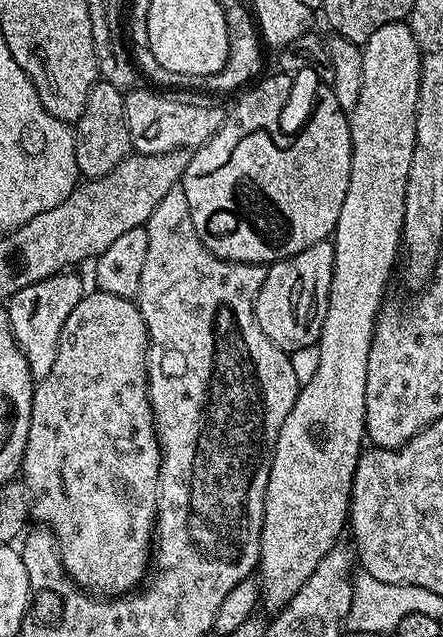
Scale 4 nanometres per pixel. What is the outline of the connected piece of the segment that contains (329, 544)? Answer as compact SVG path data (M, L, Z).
M399 22L396 24L385 24L368 38L366 44L361 45L362 57L364 58L364 86L360 86L360 98L356 98L356 106L349 112L350 118L350 137L352 138L352 170L348 178L348 194L344 194L344 206L340 206L340 218L334 227L332 243L334 246L334 273L330 283L330 293L328 294L328 306L324 314L324 326L322 333L316 345L318 350L318 365L316 374L312 374L312 382L301 385L298 389L298 397L288 410L288 418L284 418L284 426L280 426L280 438L276 438L274 447L274 457L270 463L270 477L268 478L268 490L266 491L266 501L264 502L264 522L262 523L262 533L260 534L260 554L258 555L258 566L256 569L256 579L262 585L261 603L264 608L270 611L270 614L277 614L286 607L288 602L312 578L316 566L320 566L320 558L324 554L331 552L339 543L338 540L348 528L350 518L350 495L354 485L354 475L358 459L362 457L364 451L364 441L366 435L366 399L364 390L366 389L366 371L368 370L368 350L372 346L372 334L378 321L378 314L384 307L384 301L387 299L386 287L390 284L390 275L394 272L394 262L399 261L400 249L402 248L402 227L404 226L404 198L406 197L406 187L408 186L408 170L412 167L412 154L416 146L416 114L418 113L418 95L420 94L420 70L422 69L422 59L420 50L416 46L416 38L412 34L409 23Z

